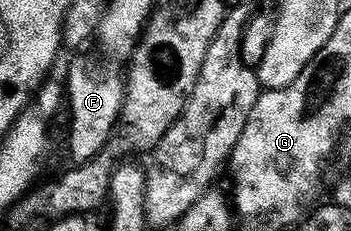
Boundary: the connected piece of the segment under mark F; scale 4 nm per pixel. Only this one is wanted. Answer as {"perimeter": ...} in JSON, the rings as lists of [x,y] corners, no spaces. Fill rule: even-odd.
{"perimeter":[[[77,58],[69,66],[69,79],[63,82],[67,91],[67,110],[69,106],[69,158],[70,163],[89,162],[99,152],[103,152],[105,145],[113,136],[114,129],[121,117],[121,105],[125,99],[125,79],[113,70],[101,70],[101,66],[93,58]]]}

